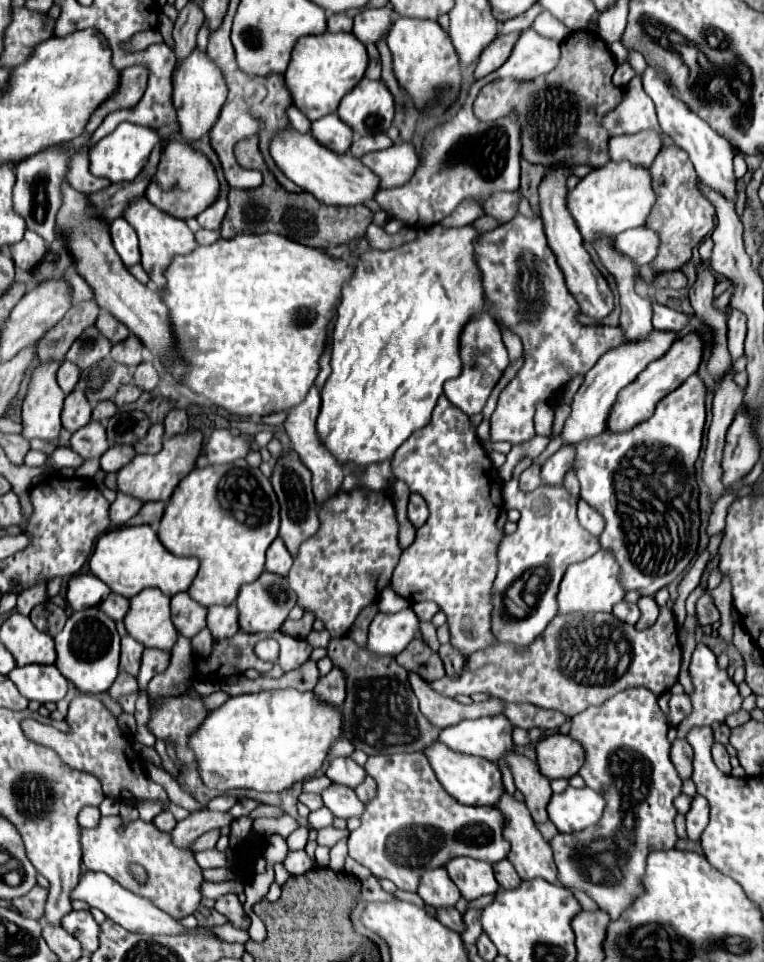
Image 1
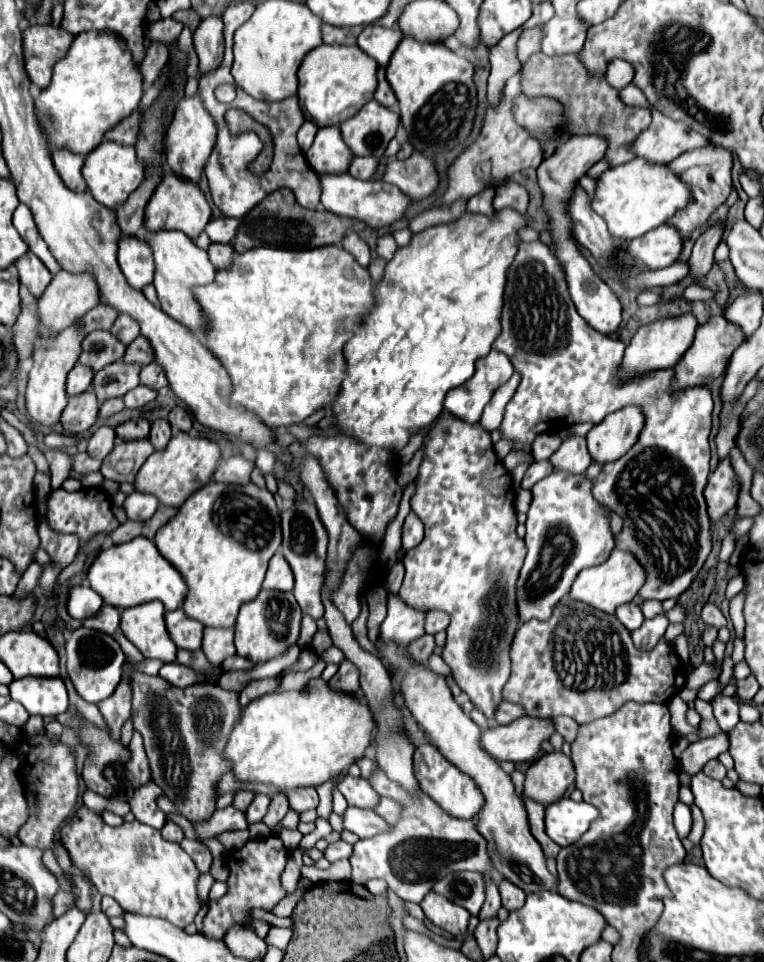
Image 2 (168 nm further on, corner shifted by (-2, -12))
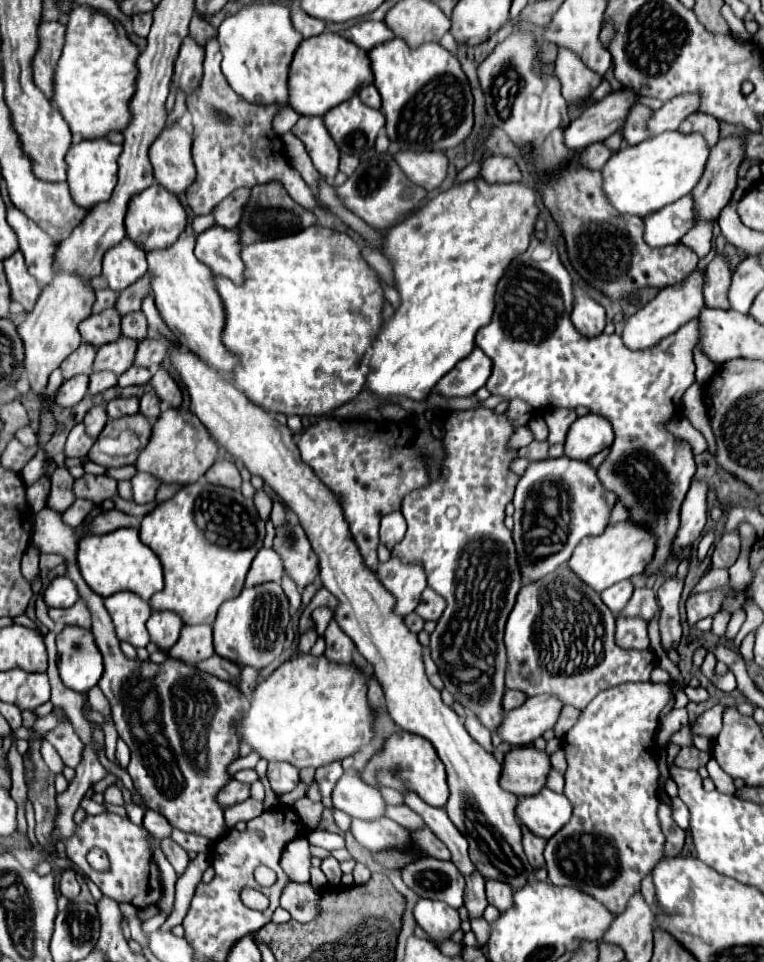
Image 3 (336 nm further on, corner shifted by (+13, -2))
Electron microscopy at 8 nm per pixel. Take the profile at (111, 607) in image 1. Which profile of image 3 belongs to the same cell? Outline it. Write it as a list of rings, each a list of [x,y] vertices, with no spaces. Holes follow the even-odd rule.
[[[75,602],[73,606],[69,608],[49,608],[49,618],[63,626],[63,624],[69,624],[69,626],[81,626],[81,628],[89,628],[89,622],[91,622],[91,616],[89,616],[89,608],[85,606],[85,602]]]

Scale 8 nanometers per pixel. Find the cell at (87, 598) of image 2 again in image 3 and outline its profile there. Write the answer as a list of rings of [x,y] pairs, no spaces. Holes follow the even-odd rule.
[[[67,576],[55,578],[45,590],[45,604],[49,608],[69,608],[79,600],[77,588]]]

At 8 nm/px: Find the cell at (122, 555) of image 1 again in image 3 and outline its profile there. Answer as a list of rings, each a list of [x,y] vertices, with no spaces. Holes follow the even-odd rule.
[[[119,528],[103,536],[83,536],[79,540],[77,564],[89,588],[103,598],[121,590],[129,590],[139,598],[149,600],[155,592],[163,590],[161,562],[155,552],[139,540],[139,532],[135,528]]]

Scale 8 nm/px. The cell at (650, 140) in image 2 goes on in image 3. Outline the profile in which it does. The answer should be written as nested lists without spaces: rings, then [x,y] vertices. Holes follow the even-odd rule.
[[[681,94],[675,96],[673,100],[665,102],[663,108],[655,112],[655,116],[647,122],[651,136],[657,136],[667,130],[677,130],[679,124],[699,108],[701,94]]]

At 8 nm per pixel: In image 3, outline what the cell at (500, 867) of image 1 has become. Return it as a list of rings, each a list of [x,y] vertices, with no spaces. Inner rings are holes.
[[[487,880],[487,900],[493,904],[499,912],[505,912],[513,906],[513,888],[505,882]]]

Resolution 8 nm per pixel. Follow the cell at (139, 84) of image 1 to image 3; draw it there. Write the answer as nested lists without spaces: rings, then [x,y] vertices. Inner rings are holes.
[[[143,12],[143,14],[133,14],[131,16],[131,22],[133,22],[133,32],[141,38],[145,38],[149,34],[149,28],[151,28],[151,12]]]

